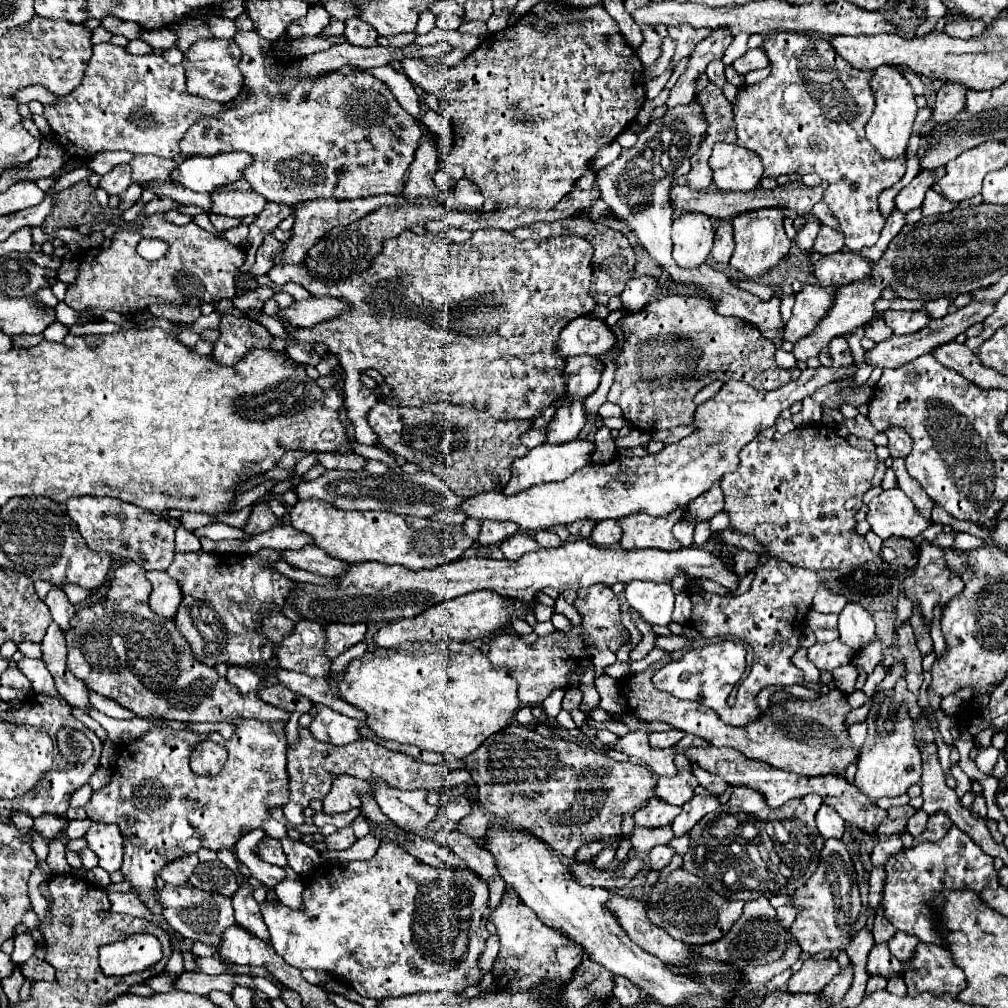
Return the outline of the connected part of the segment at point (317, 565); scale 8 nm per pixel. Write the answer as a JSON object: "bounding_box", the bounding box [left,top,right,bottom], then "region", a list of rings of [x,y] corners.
{"bounding_box":[282,546,350,576],"region":[[[310,546],[304,550],[286,550],[282,552],[284,560],[296,568],[308,570],[308,572],[316,572],[316,574],[324,574],[324,576],[344,576],[350,568],[350,564],[342,562],[340,558],[330,558],[330,554],[324,554],[322,550],[318,550],[318,546]]]}

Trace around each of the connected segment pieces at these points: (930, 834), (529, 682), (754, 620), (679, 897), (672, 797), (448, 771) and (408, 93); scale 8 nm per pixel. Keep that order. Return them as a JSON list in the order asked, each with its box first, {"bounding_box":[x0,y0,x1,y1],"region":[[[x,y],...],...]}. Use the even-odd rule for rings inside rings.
[{"bounding_box":[912,812,952,846],"region":[[[936,812],[934,816],[928,818],[926,834],[920,834],[918,838],[914,838],[912,846],[918,846],[922,842],[938,842],[938,840],[942,840],[946,836],[946,830],[950,830],[950,826],[952,826],[950,818],[944,812]]]},{"bounding_box":[490,586,630,706],"region":[[[590,586],[586,590],[578,590],[574,608],[582,616],[582,624],[572,626],[570,634],[556,630],[548,636],[538,636],[534,644],[524,644],[520,636],[504,632],[490,642],[490,662],[496,666],[504,664],[510,668],[510,676],[518,682],[518,694],[522,704],[540,706],[552,690],[570,686],[570,674],[576,674],[576,680],[580,680],[596,652],[610,650],[616,654],[620,646],[630,640],[630,636],[622,628],[620,602],[608,586]]]},{"bounding_box":[686,558,824,726],"region":[[[770,558],[766,564],[756,568],[756,576],[752,580],[750,592],[740,596],[722,598],[718,594],[706,592],[696,586],[694,580],[688,580],[686,592],[692,600],[692,616],[690,626],[696,628],[706,638],[730,636],[740,638],[754,650],[754,666],[748,678],[738,688],[738,698],[734,708],[722,710],[720,718],[730,726],[746,726],[758,718],[760,708],[756,704],[756,696],[766,686],[792,686],[800,684],[814,692],[820,692],[820,684],[808,684],[804,680],[804,672],[792,664],[792,654],[800,646],[800,632],[806,628],[806,614],[812,606],[812,598],[824,578],[806,568],[790,566],[778,558]]]},{"bounding_box":[646,868,744,944],"region":[[[680,868],[674,870],[664,882],[656,882],[652,886],[646,916],[654,926],[664,928],[674,940],[686,944],[706,944],[722,938],[722,934],[726,934],[740,918],[742,908],[744,902],[732,902],[722,898],[718,892],[710,890],[710,886],[702,882],[702,878]]]},{"bounding_box":[655,754,698,806],"region":[[[676,754],[674,762],[678,768],[678,774],[674,778],[658,778],[655,796],[668,804],[684,806],[694,796],[694,788],[698,786],[698,782],[690,772],[690,762],[684,754]]]},{"bounding_box":[282,728,472,828],"region":[[[308,728],[300,730],[300,738],[294,746],[288,748],[286,758],[288,758],[286,768],[290,774],[290,800],[286,802],[282,812],[284,812],[290,828],[298,828],[304,824],[304,814],[302,814],[304,808],[312,800],[322,800],[330,792],[334,774],[350,774],[350,776],[356,776],[362,780],[380,778],[400,790],[454,788],[460,784],[468,784],[472,780],[468,770],[456,770],[450,764],[446,764],[446,766],[444,764],[422,764],[422,762],[416,762],[404,754],[386,750],[378,744],[374,746],[374,742],[366,742],[366,740],[356,740],[356,742],[352,742],[348,746],[340,746],[340,748],[330,746],[326,742],[314,740]]]},{"bounding_box":[338,66,420,118],"region":[[[342,66],[338,72],[344,74],[344,76],[352,74],[352,72],[368,72],[370,76],[378,78],[396,96],[396,100],[400,102],[400,106],[404,106],[406,112],[410,112],[414,118],[420,118],[418,94],[416,94],[414,86],[410,84],[410,80],[402,72],[394,70],[392,66],[380,66],[380,68],[370,68],[370,70],[360,70],[356,66],[354,68],[352,66]]]}]

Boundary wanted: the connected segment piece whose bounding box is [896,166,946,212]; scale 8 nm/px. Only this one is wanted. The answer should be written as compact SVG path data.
M936 168L936 170L924 170L924 172L918 172L918 176L898 192L896 196L896 208L902 210L902 212L910 212L914 208L920 208L922 206L922 198L926 194L926 190L942 176L946 174L946 168Z

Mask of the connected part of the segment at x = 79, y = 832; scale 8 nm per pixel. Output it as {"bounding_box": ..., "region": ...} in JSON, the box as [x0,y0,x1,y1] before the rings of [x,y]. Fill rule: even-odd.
{"bounding_box":[66,818,92,838],"region":[[[90,818],[68,822],[68,826],[66,826],[66,834],[68,834],[68,838],[80,838],[80,836],[84,836],[86,830],[90,828],[90,824],[92,824]]]}

